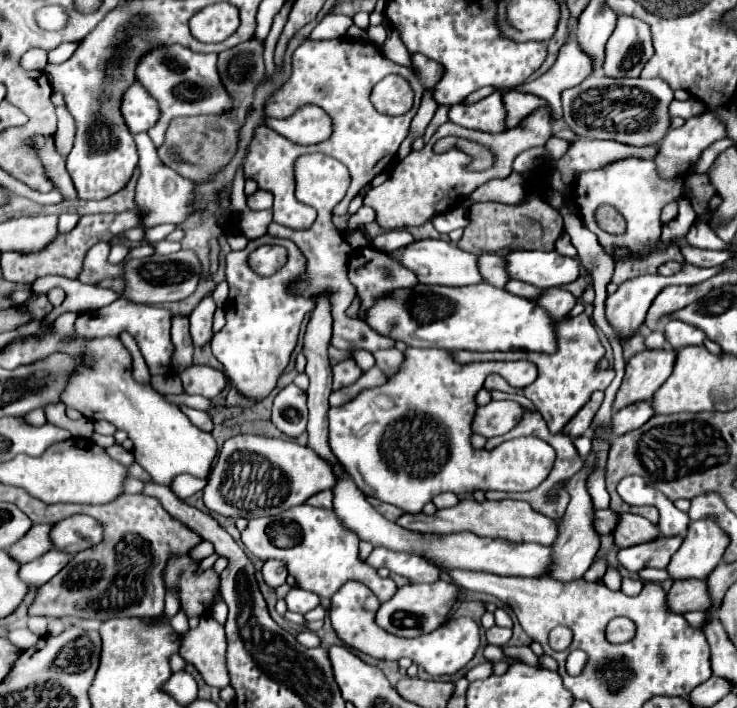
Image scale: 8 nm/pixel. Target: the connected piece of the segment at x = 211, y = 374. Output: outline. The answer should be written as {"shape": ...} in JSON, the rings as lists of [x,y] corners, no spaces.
{"shape":[[[191,366],[179,376],[183,380],[185,394],[199,394],[209,400],[215,398],[227,384],[225,374],[209,366]]]}

